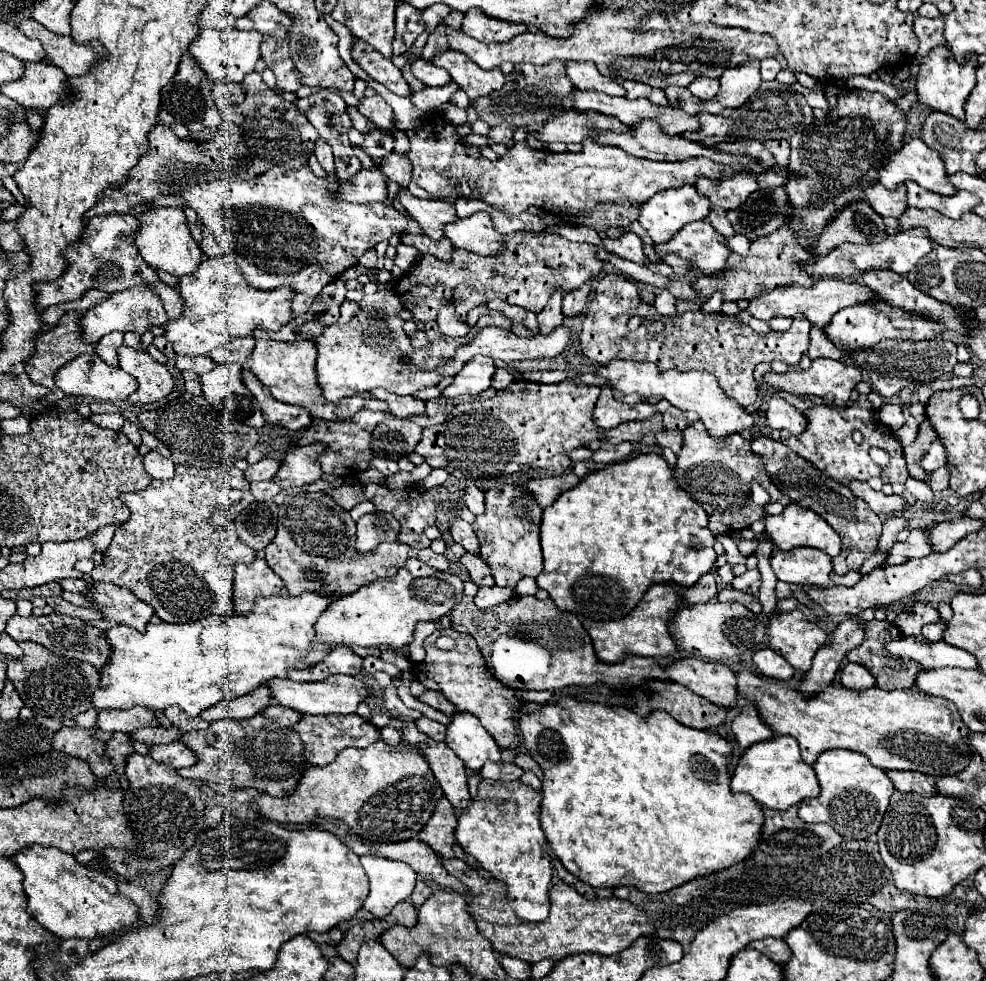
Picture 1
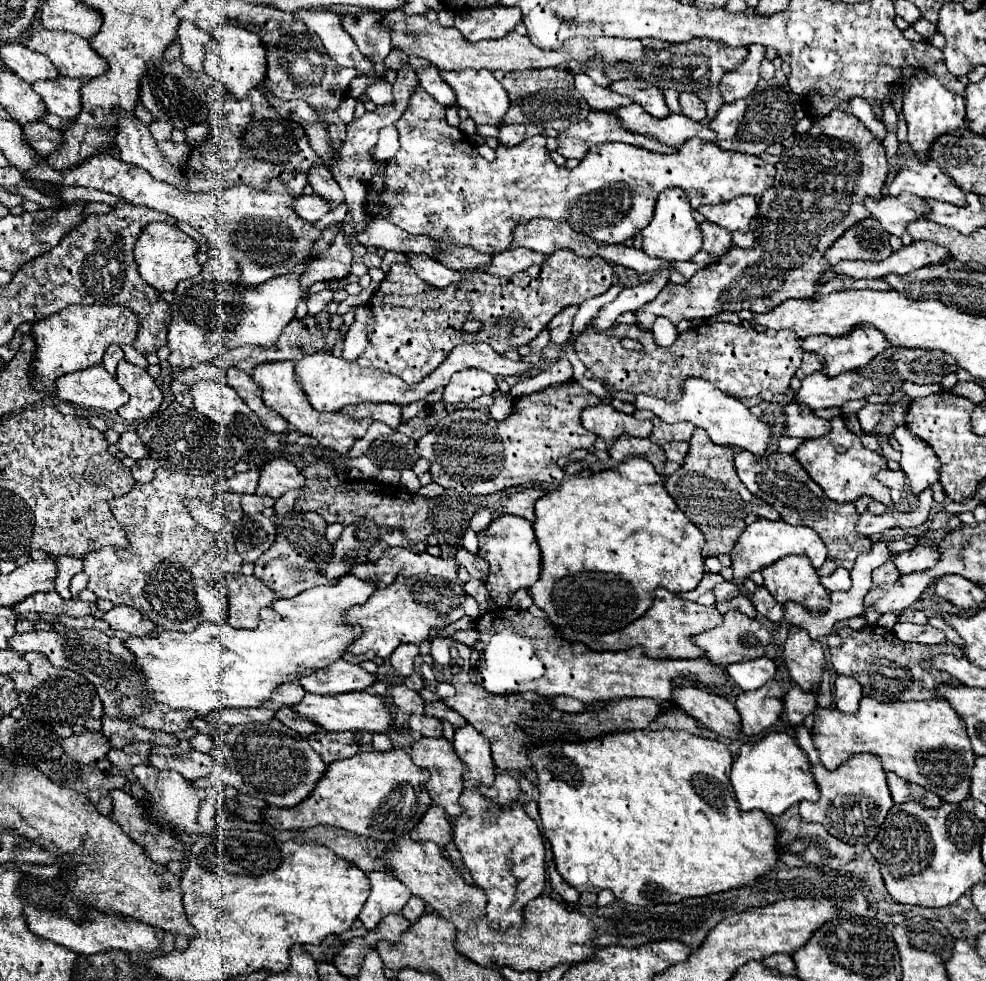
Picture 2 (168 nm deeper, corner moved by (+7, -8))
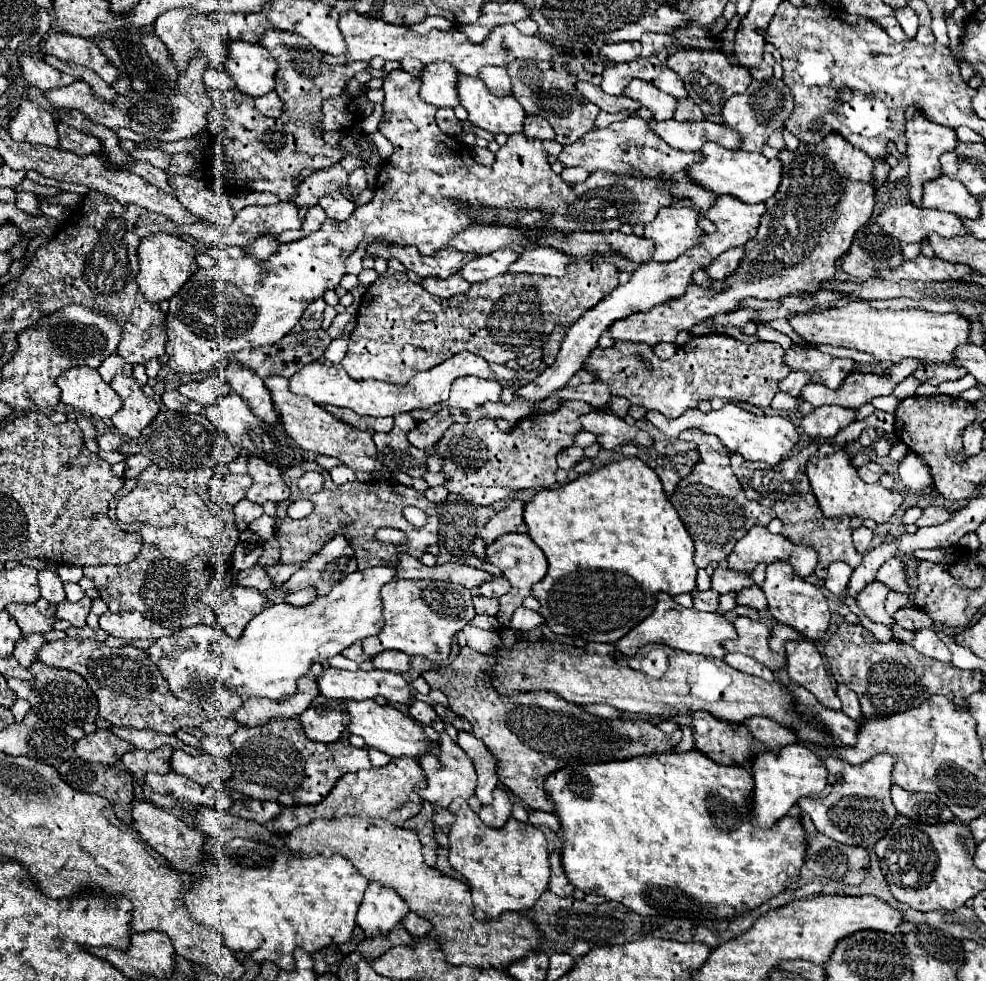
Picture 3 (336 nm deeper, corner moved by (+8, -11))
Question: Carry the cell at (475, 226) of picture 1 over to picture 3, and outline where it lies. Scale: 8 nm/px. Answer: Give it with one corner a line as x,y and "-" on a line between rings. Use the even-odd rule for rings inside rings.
535,247
531,251
523,251
521,257
511,263
509,273
541,273
563,277
567,273
567,265
571,263
569,255
553,247

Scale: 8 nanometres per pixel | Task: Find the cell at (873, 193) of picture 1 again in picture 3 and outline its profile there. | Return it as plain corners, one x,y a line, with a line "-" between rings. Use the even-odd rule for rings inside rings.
911,203
885,209
877,217
877,223
887,235
893,235
901,243
925,241
929,233
939,233
941,237
969,233
957,215
935,209
919,209

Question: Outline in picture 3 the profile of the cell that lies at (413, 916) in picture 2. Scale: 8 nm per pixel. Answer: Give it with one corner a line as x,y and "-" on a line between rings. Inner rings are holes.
407,913
407,917
401,921
403,927
415,937
415,939
421,939
421,937
431,937
433,933
433,927
431,923
425,923
425,919
417,917
415,913

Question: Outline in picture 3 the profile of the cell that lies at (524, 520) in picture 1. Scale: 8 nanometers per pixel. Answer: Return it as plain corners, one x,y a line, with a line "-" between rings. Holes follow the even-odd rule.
509,533
499,537
493,545
487,547
487,561
503,569
503,577
511,583
511,593
501,597
501,611
505,615
511,615
517,607
521,607
523,599
531,595
531,587
541,581
547,573
547,559
545,553
531,541
527,533

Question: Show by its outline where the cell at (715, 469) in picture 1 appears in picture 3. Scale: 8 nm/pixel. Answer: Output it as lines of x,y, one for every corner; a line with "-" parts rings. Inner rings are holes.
691,429
691,431
681,433
679,439
689,439
693,443
697,443
701,461
693,467
691,475
685,477
677,485
677,489
669,497
669,501
677,509
681,521
685,523
685,529
689,531
691,539
695,541
695,565
699,569
705,569
711,561
727,559
729,553
733,551
735,543
753,525
767,527
769,521
775,517
775,513
769,507
763,507
745,497
741,483
737,481
737,477
733,475
733,469
729,465
729,453
715,435
707,435
697,429

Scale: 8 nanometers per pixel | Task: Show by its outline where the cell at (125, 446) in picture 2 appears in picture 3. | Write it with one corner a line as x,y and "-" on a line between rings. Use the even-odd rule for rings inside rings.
103,433
103,435
97,435
97,443
99,443
101,451
117,451
119,445
123,443
123,439
115,433

